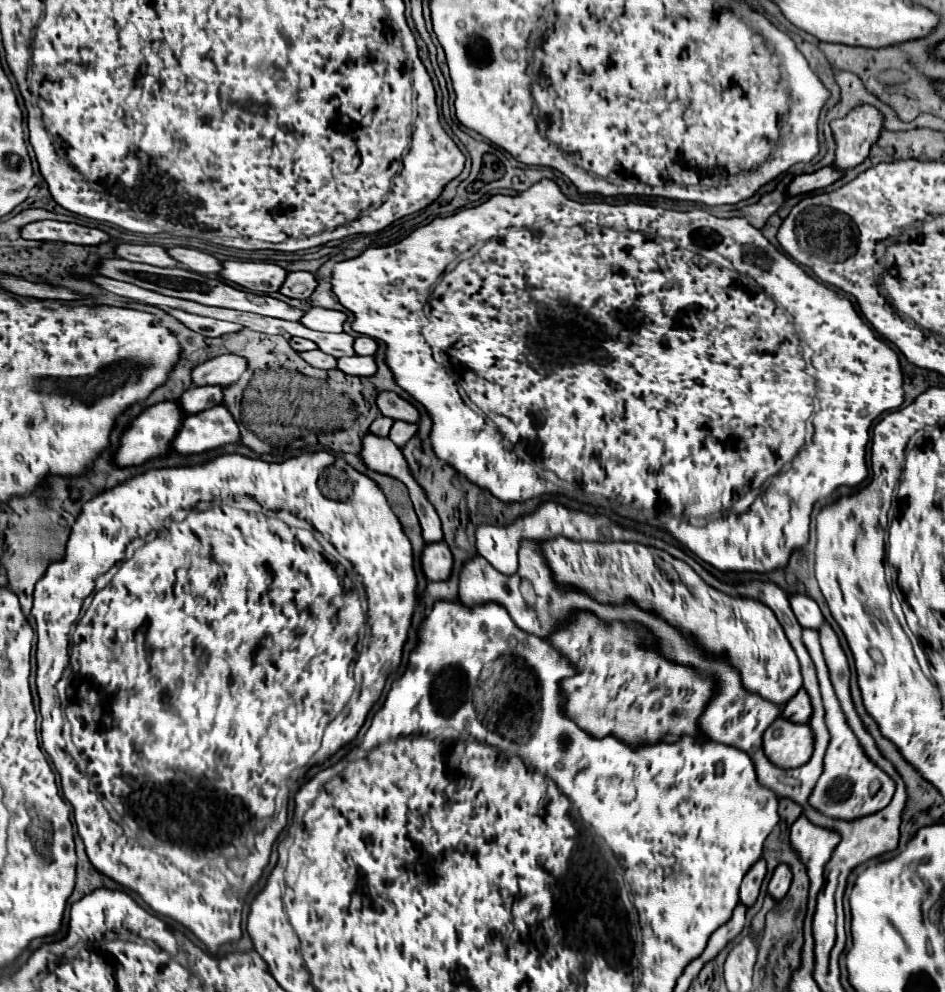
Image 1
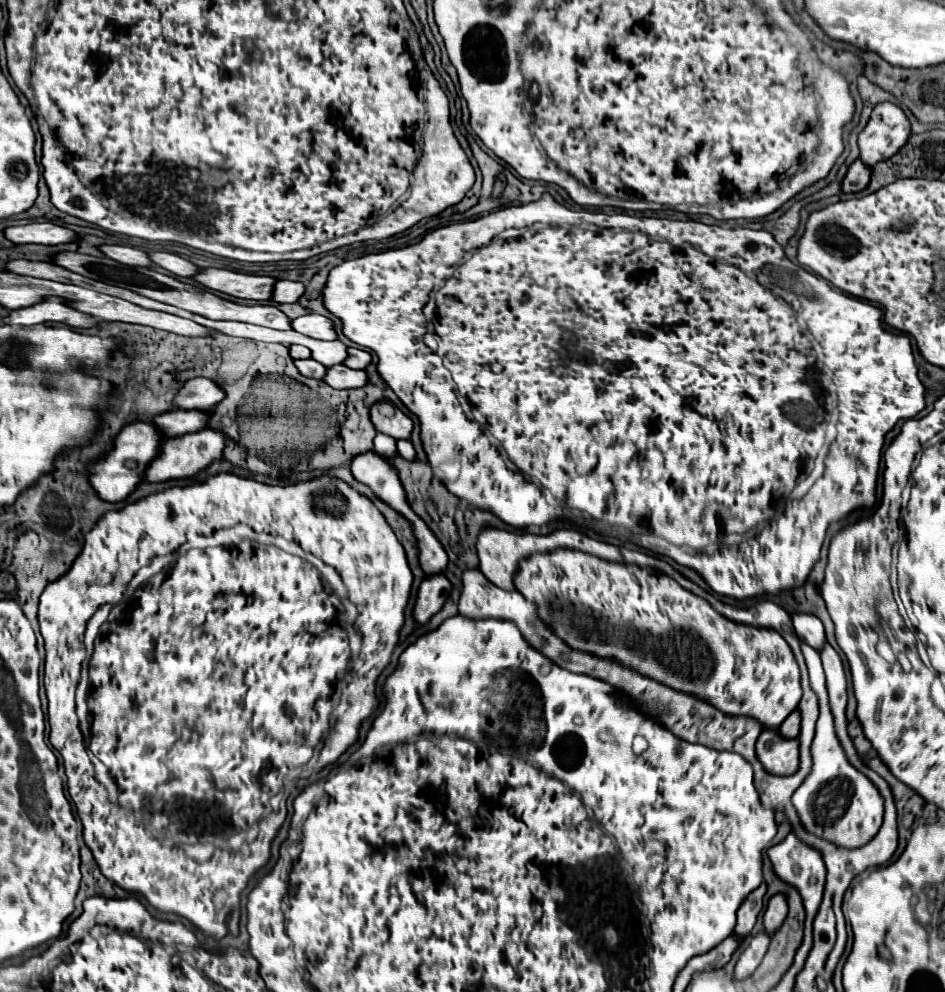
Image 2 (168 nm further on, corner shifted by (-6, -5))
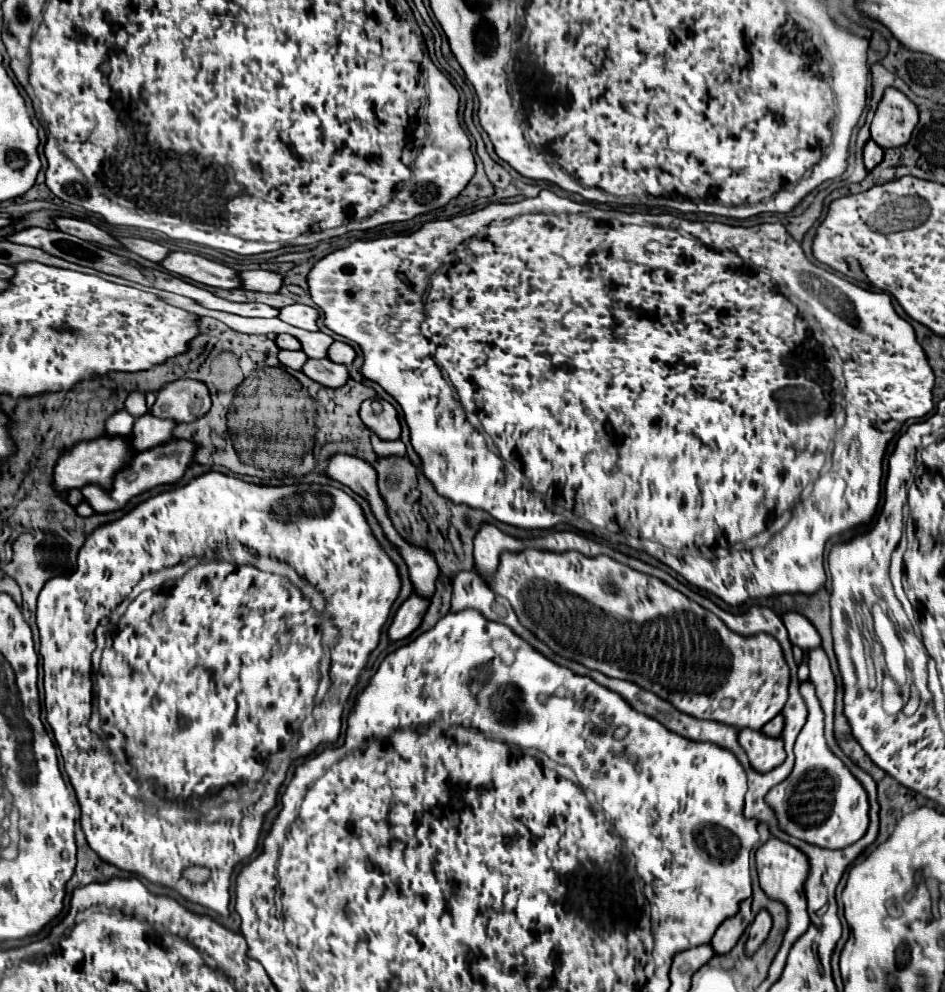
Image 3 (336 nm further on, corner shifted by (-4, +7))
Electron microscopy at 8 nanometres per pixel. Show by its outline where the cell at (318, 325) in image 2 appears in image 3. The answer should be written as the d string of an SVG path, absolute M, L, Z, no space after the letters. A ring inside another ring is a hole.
M301 303L281 307L279 319L305 331L317 331L317 309L301 305Z

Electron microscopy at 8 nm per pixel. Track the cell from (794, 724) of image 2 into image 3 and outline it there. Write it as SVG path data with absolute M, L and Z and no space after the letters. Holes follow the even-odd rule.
M777 715L777 719L773 719L773 721L769 721L769 723L765 725L763 735L779 737L779 735L781 735L781 731L783 731L783 717L781 717L781 715Z

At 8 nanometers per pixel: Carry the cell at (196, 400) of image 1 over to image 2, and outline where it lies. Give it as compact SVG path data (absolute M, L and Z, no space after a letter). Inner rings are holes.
M173 409L163 415L157 415L153 421L155 425L163 431L165 437L179 437L185 433L199 431L207 425L207 419L211 417L209 411L183 411L183 409Z

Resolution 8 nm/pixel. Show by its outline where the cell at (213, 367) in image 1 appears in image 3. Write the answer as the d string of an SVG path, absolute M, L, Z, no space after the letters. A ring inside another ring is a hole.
M179 379L165 385L157 393L157 401L151 407L153 417L171 419L175 423L193 423L203 417L211 407L209 391L201 381Z

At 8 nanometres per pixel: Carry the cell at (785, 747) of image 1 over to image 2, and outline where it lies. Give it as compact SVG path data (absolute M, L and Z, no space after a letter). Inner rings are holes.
M763 731L757 739L755 751L757 759L763 763L763 767L773 775L793 775L799 769L799 739L783 739L777 735L779 731Z

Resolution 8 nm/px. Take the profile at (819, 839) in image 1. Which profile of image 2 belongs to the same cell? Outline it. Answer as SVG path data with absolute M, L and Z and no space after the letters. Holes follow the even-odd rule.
M789 833L781 843L769 847L767 855L769 855L771 863L773 863L775 873L777 873L783 881L787 881L789 885L795 885L795 887L799 889L799 893L801 893L801 897L803 897L805 911L807 911L807 921L805 921L805 939L803 939L803 943L801 943L801 947L799 947L799 951L797 951L797 955L795 955L793 965L791 965L791 975L797 975L797 973L803 969L803 963L805 963L805 959L807 959L807 955L809 955L809 949L811 949L811 945L813 945L811 925L813 925L813 919L815 919L815 915L817 915L817 911L819 911L819 905L821 905L821 899L823 899L825 873L827 873L827 869L825 869L825 863L823 863L821 853L819 853L817 849L809 847L807 843L803 843L795 833Z

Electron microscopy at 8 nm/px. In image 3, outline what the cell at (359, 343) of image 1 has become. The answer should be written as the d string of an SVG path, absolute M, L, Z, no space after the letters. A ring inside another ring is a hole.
M335 341L329 347L329 351L327 351L327 359L331 359L333 363L341 363L341 365L347 365L349 367L353 363L353 359L355 359L355 351L347 343Z

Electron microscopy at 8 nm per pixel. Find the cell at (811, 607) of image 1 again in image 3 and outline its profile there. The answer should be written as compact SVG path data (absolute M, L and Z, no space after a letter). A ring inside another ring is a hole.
M787 613L783 615L783 623L787 627L789 633L789 641L797 647L801 647L803 651L811 651L813 647L821 645L821 637L815 631L815 627L799 613Z

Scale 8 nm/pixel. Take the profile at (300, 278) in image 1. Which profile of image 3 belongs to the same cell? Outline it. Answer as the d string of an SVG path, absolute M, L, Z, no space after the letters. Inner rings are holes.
M241 271L241 289L257 293L277 293L283 285L283 277L271 271Z

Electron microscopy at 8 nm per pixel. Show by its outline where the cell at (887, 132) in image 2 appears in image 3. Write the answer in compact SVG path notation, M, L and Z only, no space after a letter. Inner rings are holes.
M889 87L875 111L871 123L871 139L883 149L901 147L909 141L917 121L917 105L899 89Z

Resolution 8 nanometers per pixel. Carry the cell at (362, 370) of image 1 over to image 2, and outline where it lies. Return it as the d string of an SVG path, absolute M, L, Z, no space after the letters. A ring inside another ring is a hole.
M335 365L327 369L327 375L323 381L335 389L355 389L355 387L365 387L367 385L367 373L363 369L355 371L345 365Z

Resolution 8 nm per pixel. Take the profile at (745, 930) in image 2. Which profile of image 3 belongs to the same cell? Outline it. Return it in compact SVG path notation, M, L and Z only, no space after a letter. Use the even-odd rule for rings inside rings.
M747 899L747 901L741 903L741 911L733 919L727 919L725 923L721 923L719 929L715 931L715 935L711 939L711 947L713 947L715 955L729 953L735 947L735 943L741 937L741 933L745 931L745 927L751 921L753 921L753 915L751 915L751 899Z

